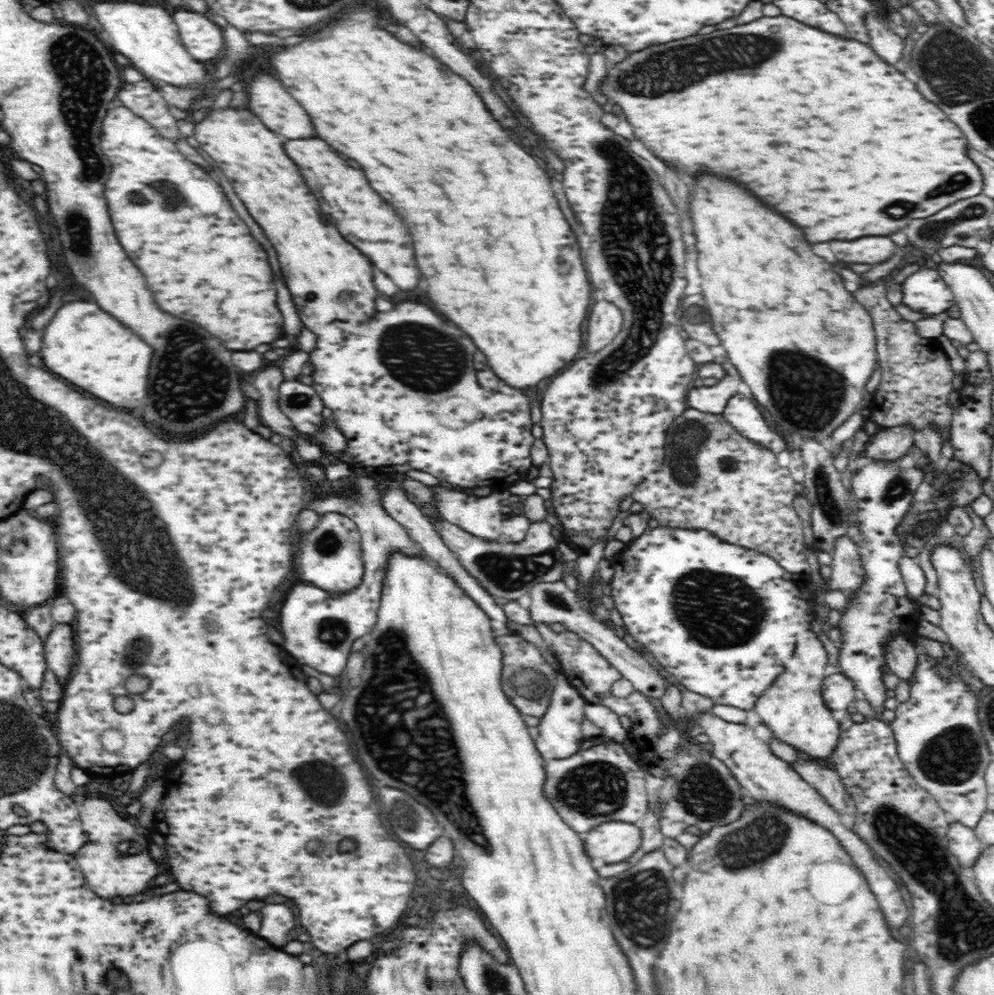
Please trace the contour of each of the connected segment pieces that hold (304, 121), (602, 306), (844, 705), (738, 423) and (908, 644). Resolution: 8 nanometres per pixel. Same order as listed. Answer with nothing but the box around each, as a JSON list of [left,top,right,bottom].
[[250,76,316,140],[588,302,622,352],[821,672,858,712],[723,392,786,453],[884,634,918,679]]

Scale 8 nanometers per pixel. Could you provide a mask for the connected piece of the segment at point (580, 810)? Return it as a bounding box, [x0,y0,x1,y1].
[543,742,649,832]

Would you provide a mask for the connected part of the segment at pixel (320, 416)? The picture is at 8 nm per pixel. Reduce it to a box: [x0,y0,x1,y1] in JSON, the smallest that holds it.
[278,379,325,443]

